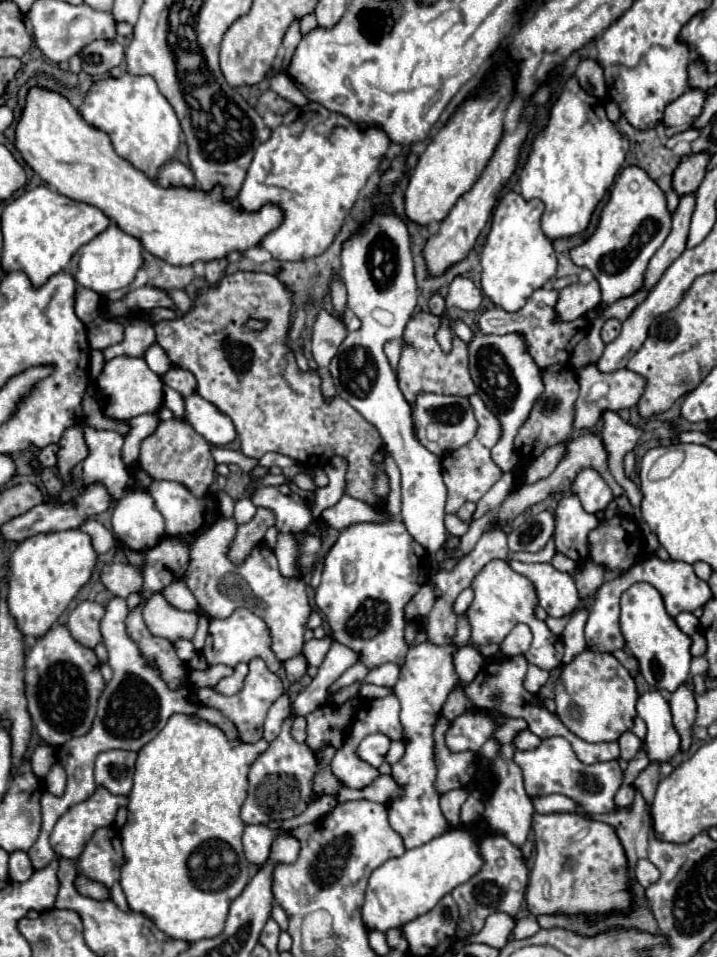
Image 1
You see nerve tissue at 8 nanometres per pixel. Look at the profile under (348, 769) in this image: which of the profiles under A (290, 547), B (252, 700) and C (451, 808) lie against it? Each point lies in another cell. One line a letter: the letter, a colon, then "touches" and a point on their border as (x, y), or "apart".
A: apart
B: apart
C: apart

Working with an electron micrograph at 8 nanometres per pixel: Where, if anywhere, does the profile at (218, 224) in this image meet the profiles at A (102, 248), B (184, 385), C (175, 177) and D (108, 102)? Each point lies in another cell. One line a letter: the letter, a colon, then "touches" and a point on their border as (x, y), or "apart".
A: touches (128, 234)
B: apart
C: touches (174, 185)
D: touches (113, 147)

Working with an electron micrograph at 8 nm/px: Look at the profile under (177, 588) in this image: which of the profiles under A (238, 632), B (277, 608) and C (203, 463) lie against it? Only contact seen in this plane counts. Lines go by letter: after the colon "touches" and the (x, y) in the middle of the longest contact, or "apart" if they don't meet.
A: apart
B: touches (191, 592)
C: apart

